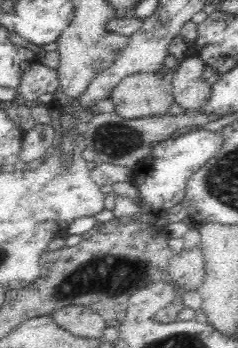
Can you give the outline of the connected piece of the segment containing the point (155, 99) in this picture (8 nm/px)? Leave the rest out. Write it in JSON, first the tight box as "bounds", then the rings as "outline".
{"bounds":[109,35,193,119],"outline":[[[177,35],[169,45],[164,66],[158,72],[134,73],[125,76],[109,95],[117,115],[120,115],[123,119],[139,119],[169,113],[169,107],[174,103],[172,83],[176,69],[191,53],[193,51],[189,49],[187,42],[183,40],[183,37]]]}

